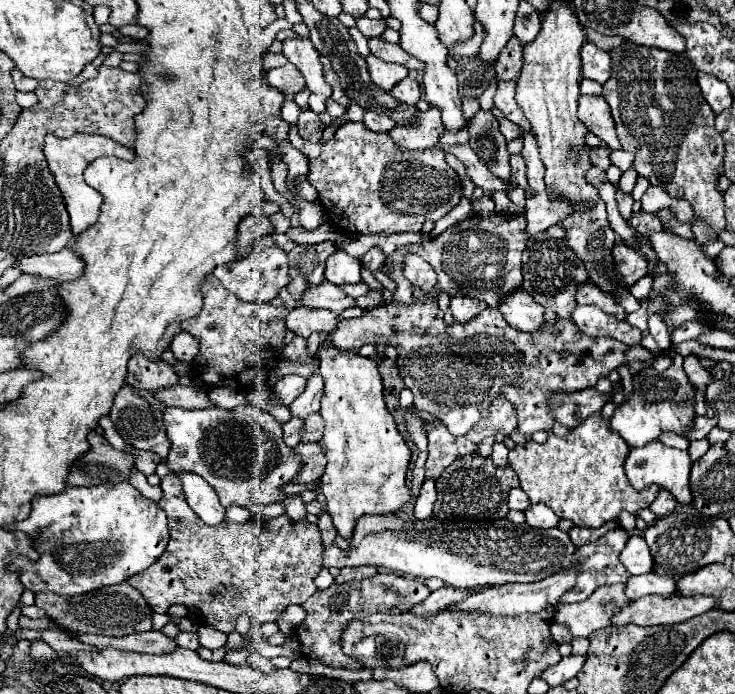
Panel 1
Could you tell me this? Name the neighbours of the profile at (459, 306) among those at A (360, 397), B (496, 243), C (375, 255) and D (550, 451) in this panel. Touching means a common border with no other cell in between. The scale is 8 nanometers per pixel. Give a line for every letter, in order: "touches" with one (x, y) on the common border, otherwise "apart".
A: apart
B: touches (471, 296)
C: apart
D: apart

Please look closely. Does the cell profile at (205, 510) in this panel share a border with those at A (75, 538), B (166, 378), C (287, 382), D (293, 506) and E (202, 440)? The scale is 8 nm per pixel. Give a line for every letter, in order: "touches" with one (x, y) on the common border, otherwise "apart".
A: apart
B: apart
C: apart
D: apart
E: touches (208, 483)

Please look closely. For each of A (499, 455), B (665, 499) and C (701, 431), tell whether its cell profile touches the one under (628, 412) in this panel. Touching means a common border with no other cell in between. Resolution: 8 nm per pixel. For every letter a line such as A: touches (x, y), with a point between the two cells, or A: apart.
A: apart
B: apart
C: touches (688, 426)

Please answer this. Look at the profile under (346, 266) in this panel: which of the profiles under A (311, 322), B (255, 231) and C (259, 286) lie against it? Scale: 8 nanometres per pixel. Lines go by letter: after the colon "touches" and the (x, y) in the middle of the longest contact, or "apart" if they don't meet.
A: apart
B: apart
C: apart

